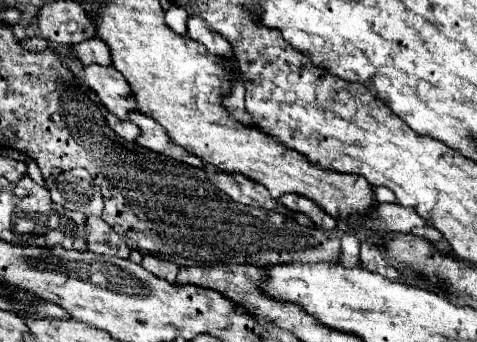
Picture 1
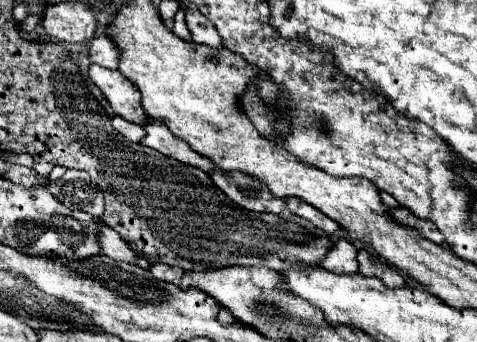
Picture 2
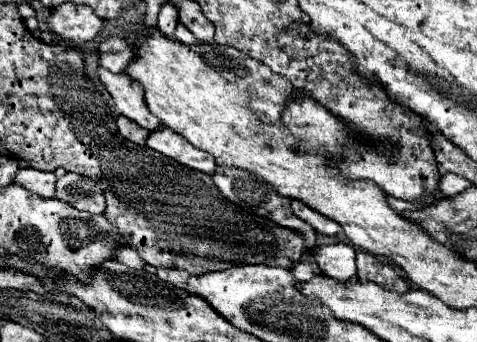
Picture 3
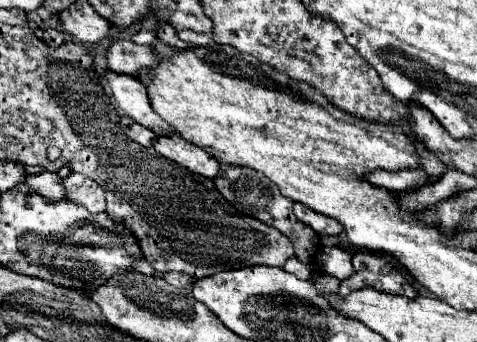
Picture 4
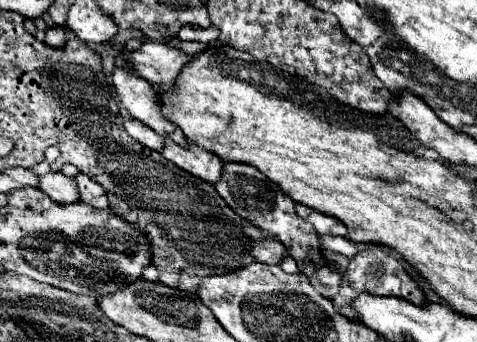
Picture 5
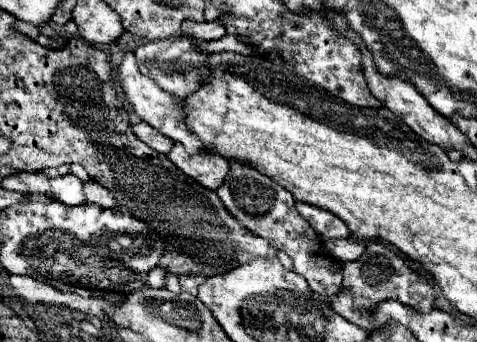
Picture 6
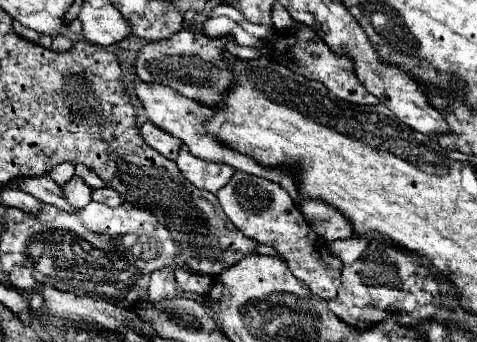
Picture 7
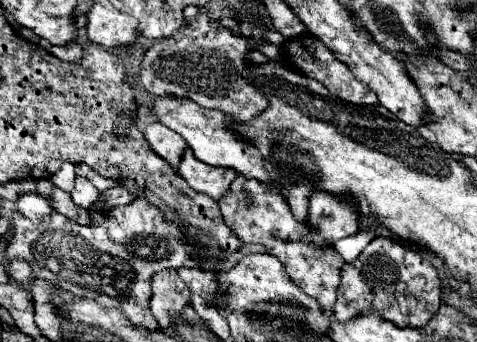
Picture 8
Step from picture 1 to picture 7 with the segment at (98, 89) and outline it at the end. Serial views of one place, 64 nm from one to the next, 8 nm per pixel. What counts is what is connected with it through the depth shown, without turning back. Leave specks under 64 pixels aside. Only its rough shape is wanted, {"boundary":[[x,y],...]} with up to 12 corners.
{"boundary":[[134,78],[146,118],[182,140],[196,158],[282,184],[298,202],[294,180],[224,148],[204,132],[212,116],[200,102]]}

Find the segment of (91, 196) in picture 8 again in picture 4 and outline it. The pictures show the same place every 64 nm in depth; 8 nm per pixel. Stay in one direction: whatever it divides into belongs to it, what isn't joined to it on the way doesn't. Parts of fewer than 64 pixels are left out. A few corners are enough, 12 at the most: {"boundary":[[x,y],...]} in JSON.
{"boundary":[[54,172],[26,174],[24,184],[48,200],[62,200],[62,178]]}

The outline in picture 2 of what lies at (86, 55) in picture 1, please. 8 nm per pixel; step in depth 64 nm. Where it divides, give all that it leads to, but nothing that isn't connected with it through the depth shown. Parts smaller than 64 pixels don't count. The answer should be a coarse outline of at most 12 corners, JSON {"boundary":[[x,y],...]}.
{"boundary":[[106,36],[92,38],[88,60],[116,70],[118,52]]}

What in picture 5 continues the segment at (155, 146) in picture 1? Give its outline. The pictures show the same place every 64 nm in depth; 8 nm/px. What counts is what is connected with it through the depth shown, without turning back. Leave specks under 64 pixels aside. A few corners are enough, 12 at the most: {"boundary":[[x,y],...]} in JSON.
{"boundary":[[166,140],[160,154],[182,170],[216,184],[222,162],[196,146]]}

